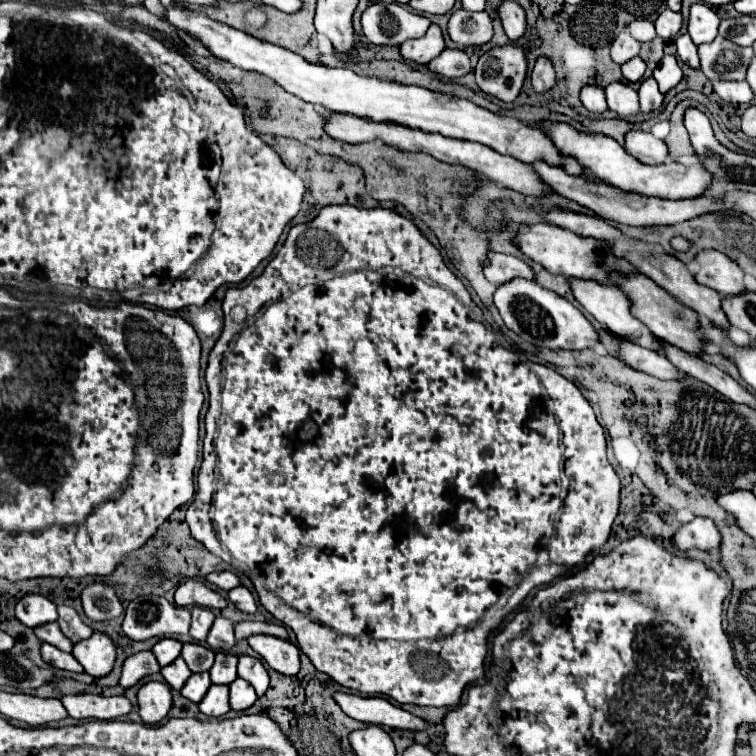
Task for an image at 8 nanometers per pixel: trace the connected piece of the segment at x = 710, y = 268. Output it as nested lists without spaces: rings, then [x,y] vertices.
[[[714,249],[700,251],[696,255],[696,261],[700,265],[696,281],[700,285],[706,285],[706,287],[718,291],[722,297],[740,295],[746,291],[744,271],[724,253],[718,253]]]

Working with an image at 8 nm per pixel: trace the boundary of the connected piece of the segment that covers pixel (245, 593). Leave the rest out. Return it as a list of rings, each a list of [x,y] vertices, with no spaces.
[[[234,587],[230,593],[228,593],[228,599],[244,613],[256,613],[256,601],[252,597],[252,593],[246,589],[246,587]]]

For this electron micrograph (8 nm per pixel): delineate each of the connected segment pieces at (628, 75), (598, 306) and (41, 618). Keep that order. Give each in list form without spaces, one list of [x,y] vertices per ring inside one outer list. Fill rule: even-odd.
[[[634,57],[632,61],[622,65],[622,75],[628,83],[638,83],[646,71],[646,63],[640,57]]]
[[[570,279],[570,285],[572,285],[572,293],[576,297],[576,301],[600,323],[604,325],[610,333],[622,337],[622,339],[628,339],[640,347],[646,347],[646,349],[652,349],[652,351],[662,351],[662,343],[660,339],[656,339],[648,327],[640,321],[636,321],[636,317],[632,317],[630,313],[630,307],[628,305],[628,297],[624,297],[624,291],[620,287],[612,287],[612,285],[600,285],[596,281],[582,281],[582,279]]]
[[[26,595],[16,605],[16,617],[24,625],[34,629],[36,625],[46,625],[56,621],[58,613],[56,613],[56,605],[50,599],[42,595]]]

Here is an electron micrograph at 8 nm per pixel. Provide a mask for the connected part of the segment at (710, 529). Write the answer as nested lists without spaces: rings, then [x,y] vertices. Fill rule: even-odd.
[[[696,517],[694,521],[682,525],[674,535],[674,545],[680,551],[688,551],[692,547],[710,551],[720,547],[720,541],[722,537],[720,537],[720,531],[716,529],[716,523],[706,517]]]

